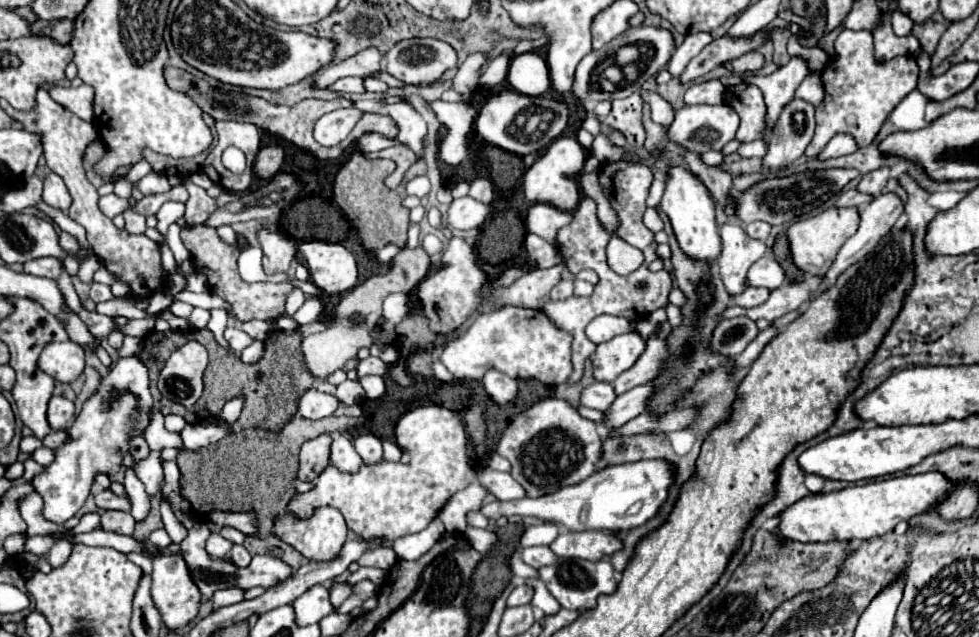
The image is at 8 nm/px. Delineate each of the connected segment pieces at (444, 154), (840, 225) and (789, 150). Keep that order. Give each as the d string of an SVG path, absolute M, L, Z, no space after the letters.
M441 99L433 101L431 109L447 129L447 137L439 145L439 159L449 165L459 165L469 155L467 137L471 133L475 109L467 103L445 103Z
M831 207L815 217L809 217L805 221L791 225L787 229L787 239L789 239L789 247L791 247L795 265L809 275L827 273L827 267L831 267L831 263L835 261L835 255L839 253L843 243L851 235L855 235L855 231L859 229L859 219L861 217L859 217L857 207Z
M791 99L779 115L779 123L773 127L773 137L763 163L771 169L779 169L799 159L805 153L813 131L815 107L811 107L811 103L803 103L803 99Z

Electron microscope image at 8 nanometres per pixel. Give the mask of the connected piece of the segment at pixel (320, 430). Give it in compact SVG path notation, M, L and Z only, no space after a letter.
M295 415L281 433L269 433L261 429L245 429L223 437L219 443L205 447L201 451L181 451L177 455L177 465L181 469L181 491L191 501L193 511L199 521L211 509L223 511L245 511L255 509L261 523L257 537L271 535L273 517L283 511L287 501L295 493L295 475L297 475L297 457L299 447L307 439L319 435L331 435L333 431L349 431L355 425L365 423L367 417L325 417L319 421L305 419Z

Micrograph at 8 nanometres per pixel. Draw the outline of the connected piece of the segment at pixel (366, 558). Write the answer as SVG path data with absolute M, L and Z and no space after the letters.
M379 547L373 551L365 551L361 559L357 561L361 567L379 567L379 569L391 569L397 561L397 555L391 547Z

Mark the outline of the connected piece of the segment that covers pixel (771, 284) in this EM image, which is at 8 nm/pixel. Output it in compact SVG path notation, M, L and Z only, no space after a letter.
M773 255L761 257L747 273L747 281L751 287L767 287L767 289L777 289L783 285L785 271L781 269L779 261Z

